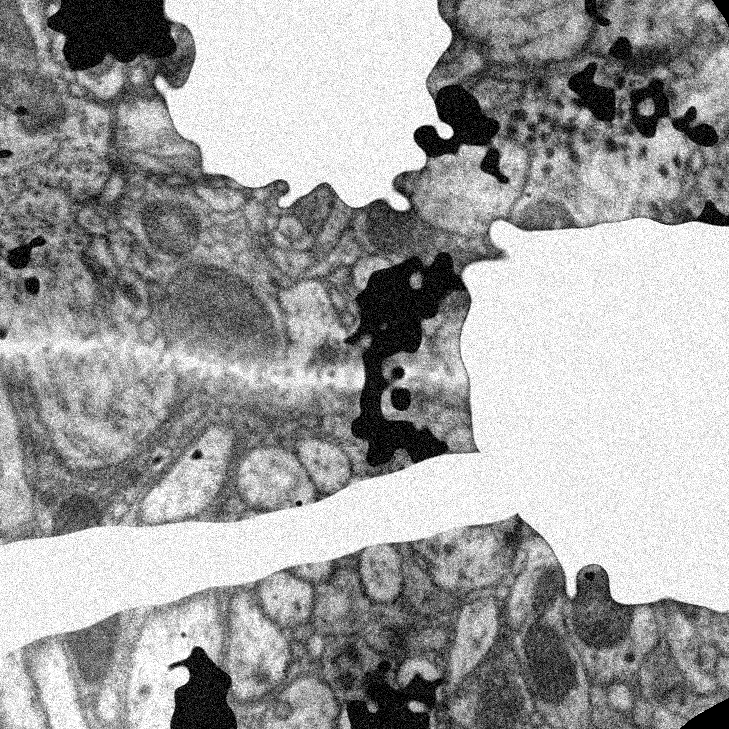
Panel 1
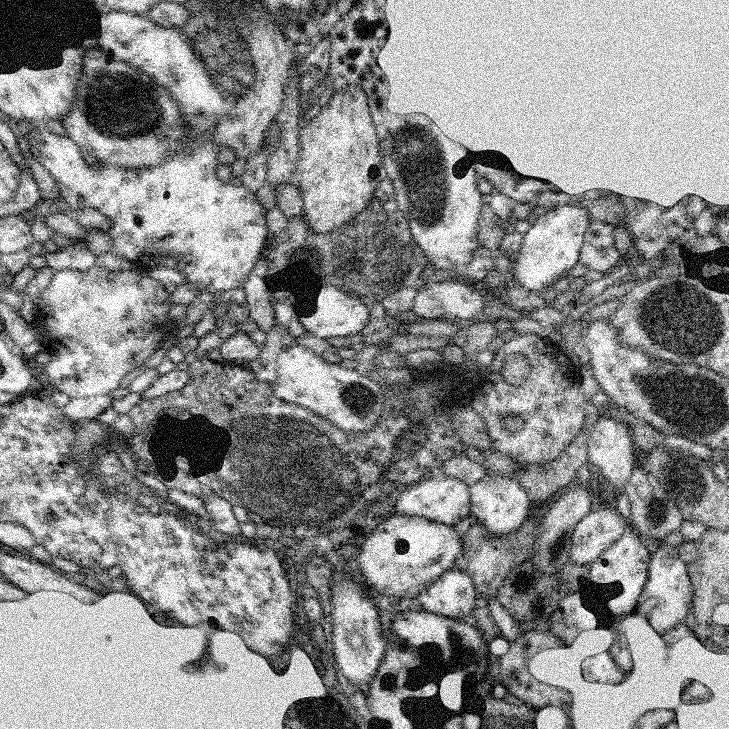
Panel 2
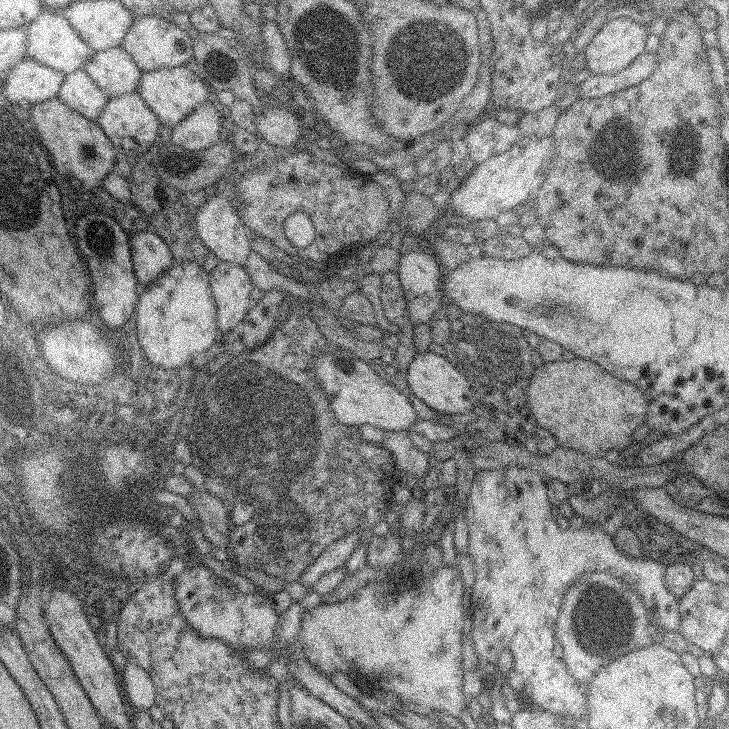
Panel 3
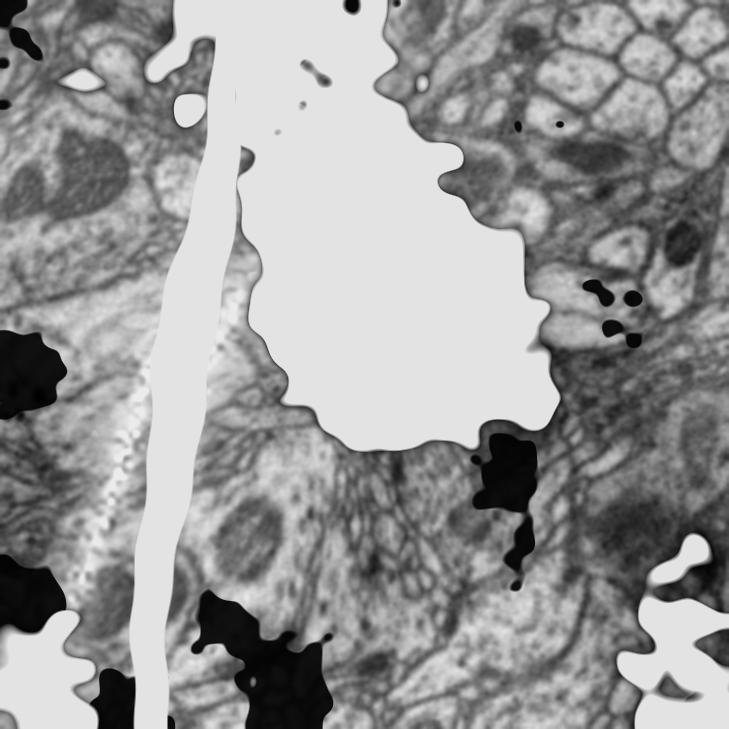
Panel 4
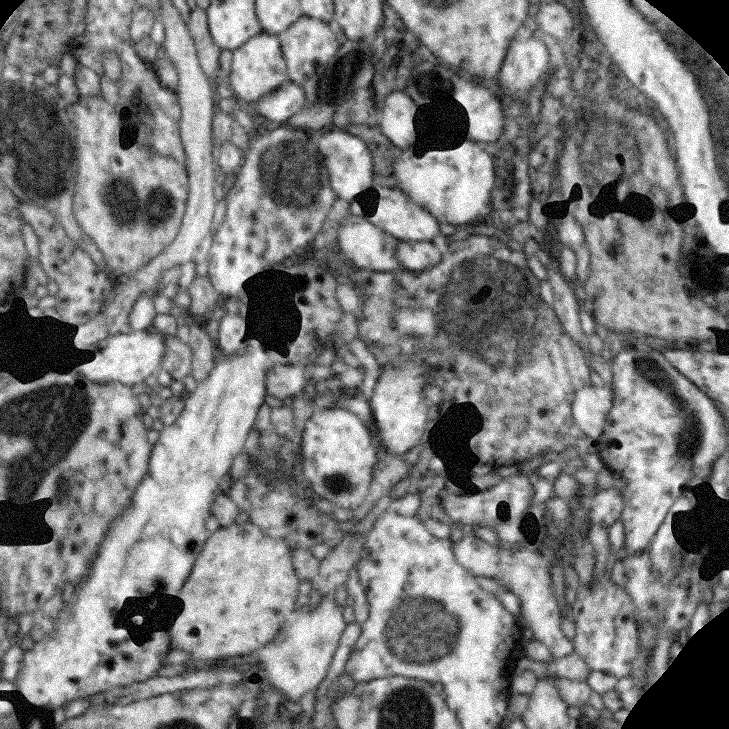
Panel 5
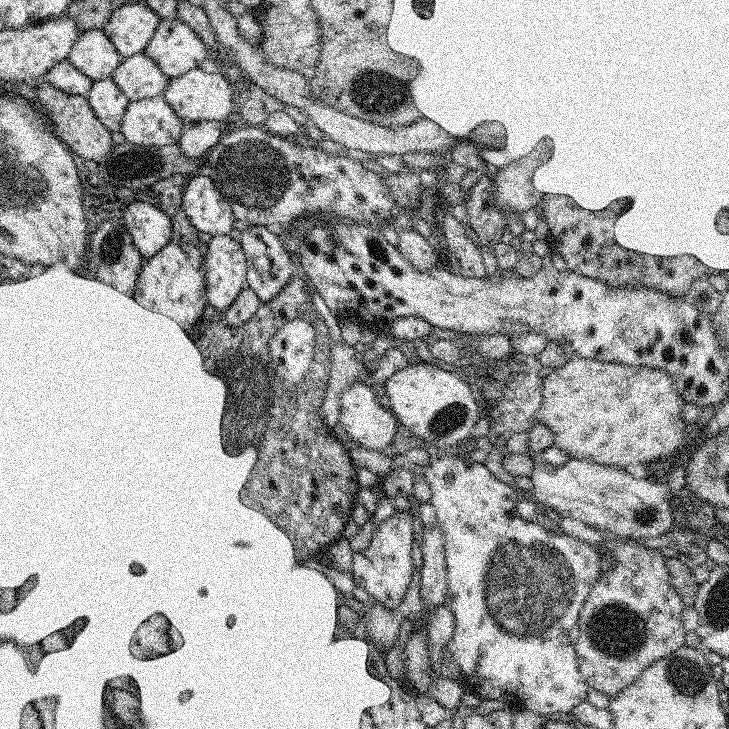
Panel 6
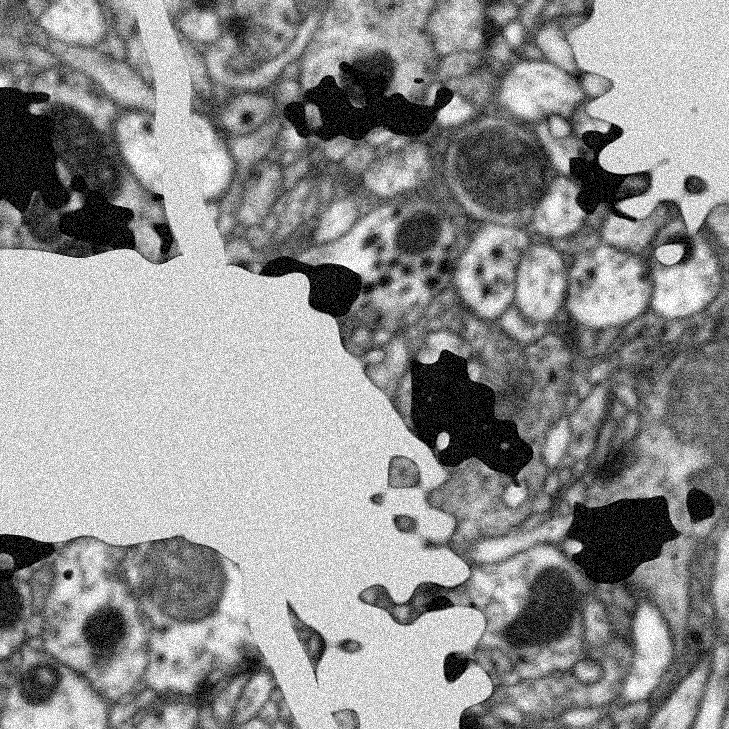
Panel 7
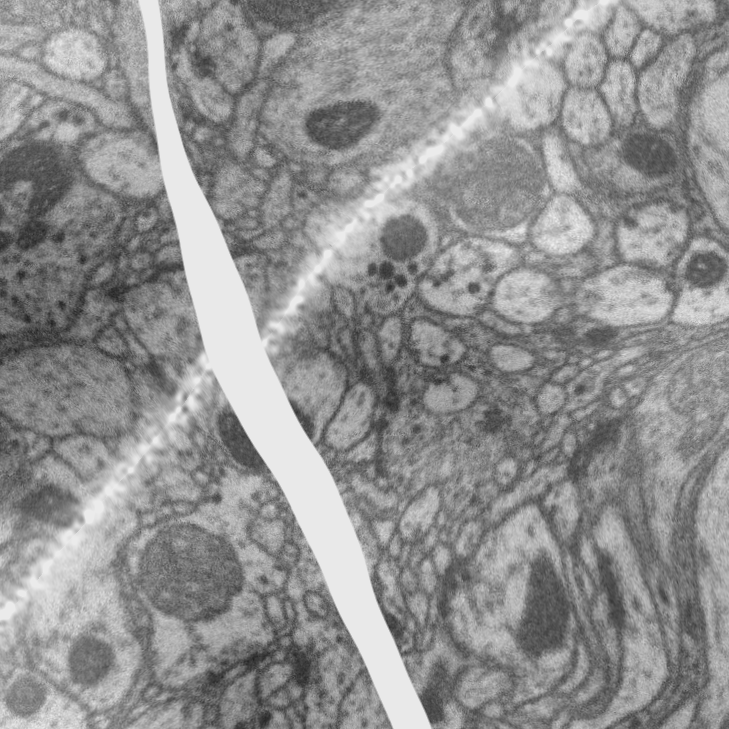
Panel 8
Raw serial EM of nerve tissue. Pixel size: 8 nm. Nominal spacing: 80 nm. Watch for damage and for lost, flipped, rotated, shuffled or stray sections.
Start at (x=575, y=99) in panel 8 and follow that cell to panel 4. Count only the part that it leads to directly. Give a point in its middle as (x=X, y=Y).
(x=638, y=112)

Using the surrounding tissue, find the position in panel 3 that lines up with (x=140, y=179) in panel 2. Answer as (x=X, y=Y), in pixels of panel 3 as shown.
(x=546, y=608)

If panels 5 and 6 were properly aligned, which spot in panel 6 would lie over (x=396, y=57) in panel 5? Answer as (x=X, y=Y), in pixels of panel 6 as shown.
(x=108, y=197)

